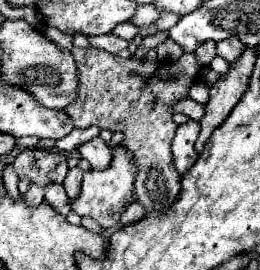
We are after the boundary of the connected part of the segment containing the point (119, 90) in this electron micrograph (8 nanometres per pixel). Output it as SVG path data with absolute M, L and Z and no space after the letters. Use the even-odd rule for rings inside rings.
M72 47L72 57L78 65L80 89L78 99L72 107L64 111L74 121L74 127L100 127L108 131L122 131L124 149L132 153L132 163L136 163L136 199L150 209L168 209L180 193L180 175L172 163L170 143L176 133L176 123L172 119L174 103L188 97L188 89L196 83L202 65L196 61L194 53L182 53L180 59L122 59L104 49Z

